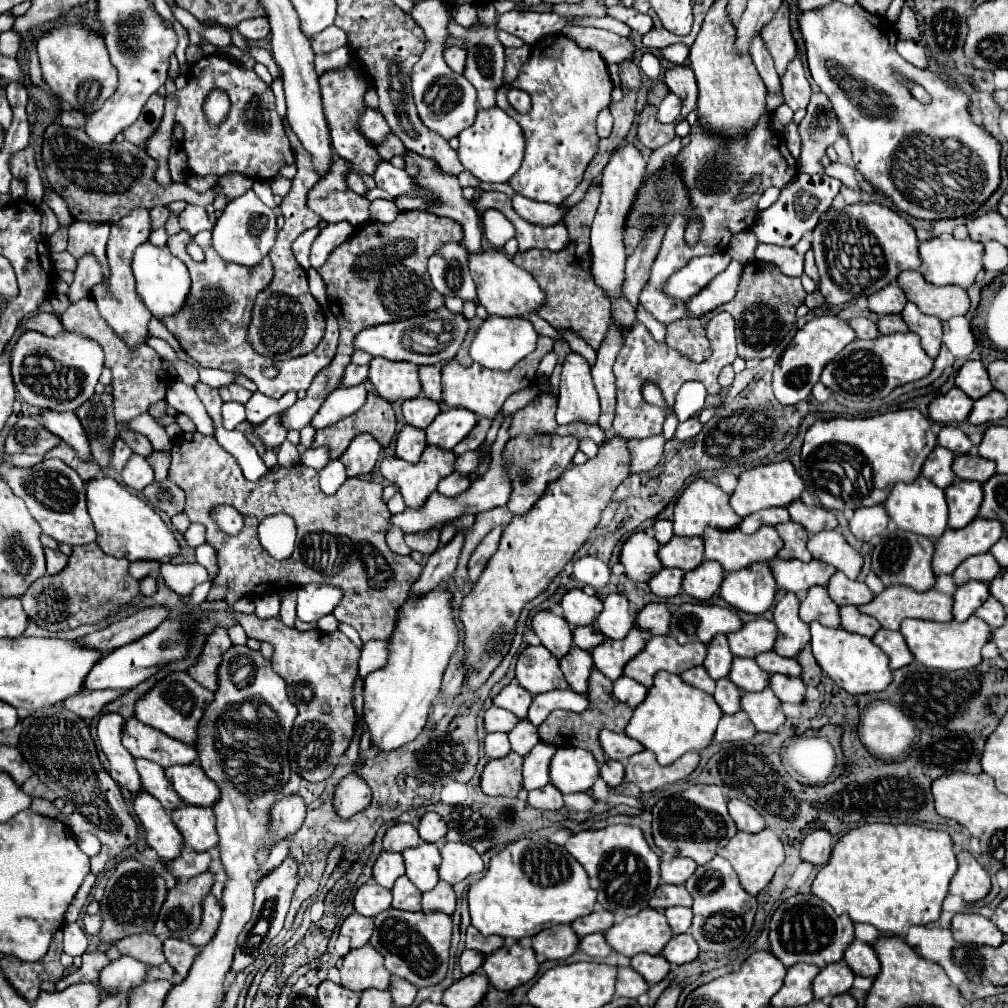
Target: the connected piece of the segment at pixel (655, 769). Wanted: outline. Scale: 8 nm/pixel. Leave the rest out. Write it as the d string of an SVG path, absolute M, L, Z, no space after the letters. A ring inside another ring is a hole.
M651 750L633 754L625 764L625 778L641 786L643 792L653 792L665 784L673 784L677 780L687 778L699 764L697 752L687 752L677 762L669 766L659 766L655 754Z

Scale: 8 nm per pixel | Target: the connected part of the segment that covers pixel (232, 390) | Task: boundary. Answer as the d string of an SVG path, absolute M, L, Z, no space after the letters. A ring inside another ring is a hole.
M231 384L227 388L219 388L219 394L221 398L227 402L227 400L233 400L233 402L245 402L245 396L251 396L249 390L245 390L243 386L239 384Z

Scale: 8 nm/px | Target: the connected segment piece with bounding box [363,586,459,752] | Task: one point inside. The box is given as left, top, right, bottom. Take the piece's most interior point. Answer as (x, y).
(397, 698)

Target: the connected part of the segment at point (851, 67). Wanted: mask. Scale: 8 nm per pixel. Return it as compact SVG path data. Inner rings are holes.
M833 2L825 8L819 8L819 10L811 10L811 12L803 12L799 16L799 24L801 24L801 32L803 32L803 38L805 38L805 46L807 46L807 60L809 60L809 70L811 70L811 76L815 80L815 84L819 86L819 90L831 100L833 104L833 110L841 122L841 128L849 140L849 148L853 152L853 162L855 162L855 170L871 184L875 186L879 192L883 192L887 198L891 198L891 202L905 214L913 216L913 218L919 218L919 220L945 220L945 218L959 218L959 216L969 216L973 212L977 212L987 200L989 196L999 188L1001 184L1001 144L983 128L983 126L977 126L973 120L971 120L971 114L969 114L969 94L959 90L959 88L953 88L951 84L947 84L945 80L941 80L937 74L933 74L931 70L919 70L915 68L913 64L907 64L907 60L903 60L897 52L895 52L895 40L897 40L897 30L895 26L883 16L875 16L875 14L869 14L865 8L861 8L859 4L855 4L853 8L851 6L845 6L841 2ZM907 82L915 82L915 84L921 84L923 88L927 88L927 92L933 96L933 102L931 104L921 104L913 98Z

